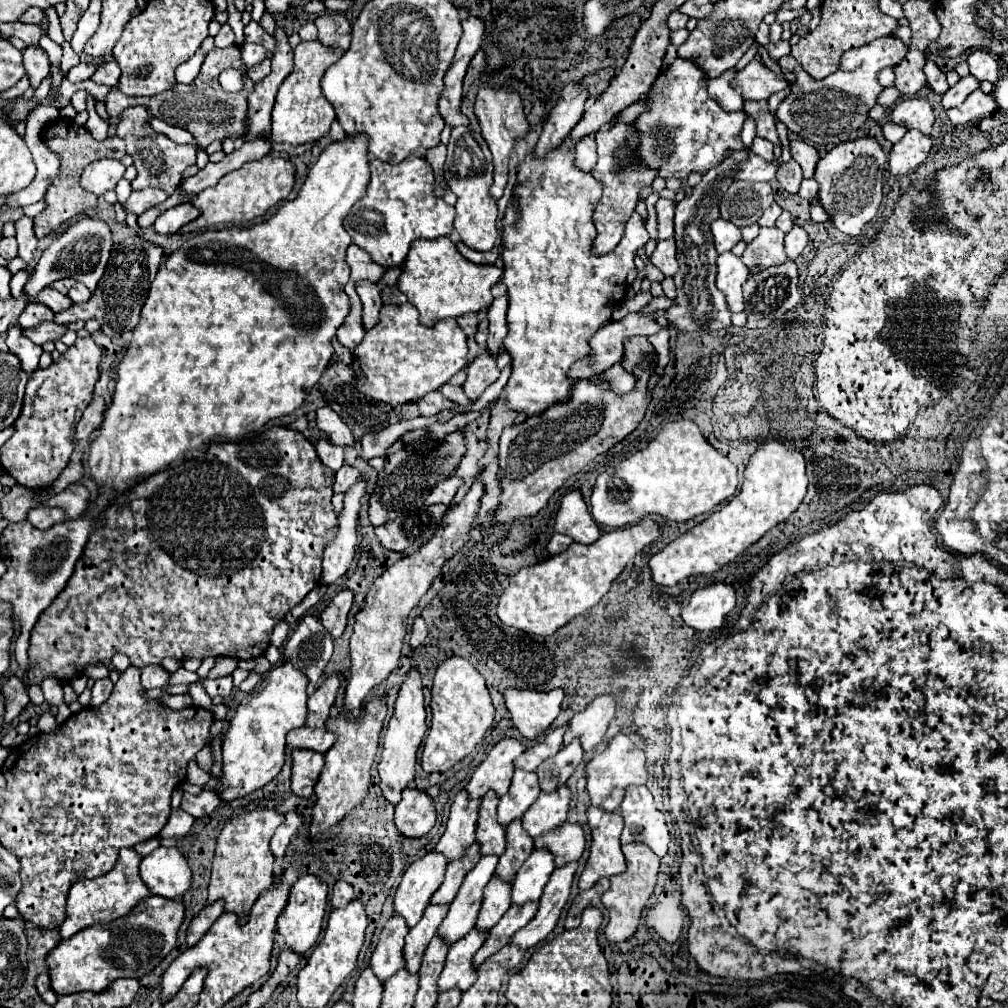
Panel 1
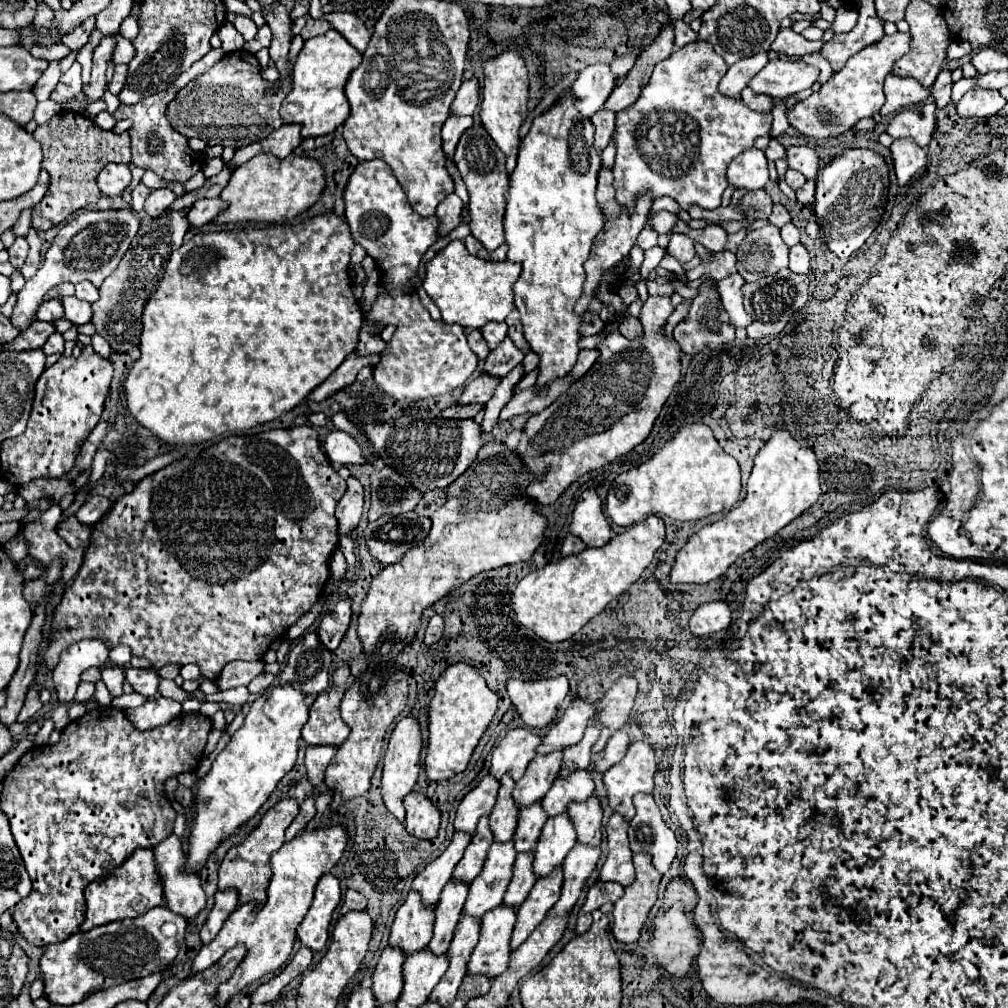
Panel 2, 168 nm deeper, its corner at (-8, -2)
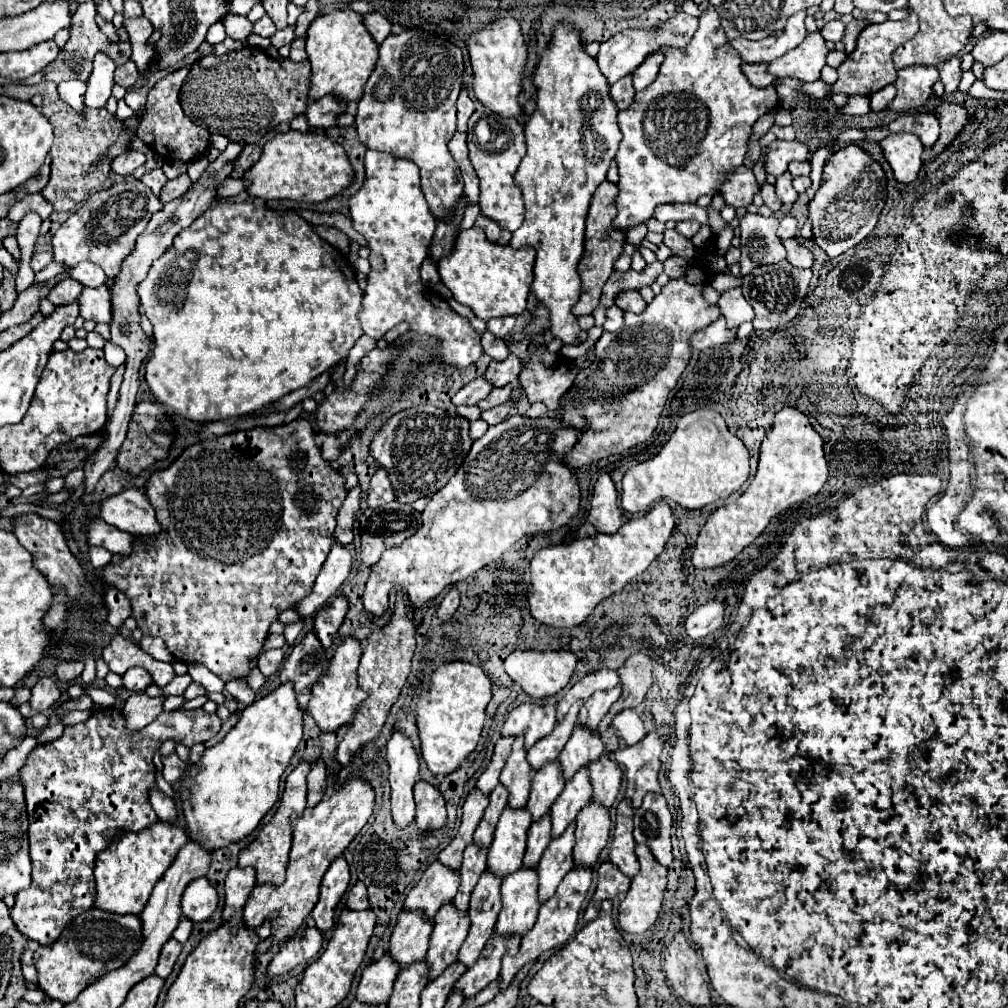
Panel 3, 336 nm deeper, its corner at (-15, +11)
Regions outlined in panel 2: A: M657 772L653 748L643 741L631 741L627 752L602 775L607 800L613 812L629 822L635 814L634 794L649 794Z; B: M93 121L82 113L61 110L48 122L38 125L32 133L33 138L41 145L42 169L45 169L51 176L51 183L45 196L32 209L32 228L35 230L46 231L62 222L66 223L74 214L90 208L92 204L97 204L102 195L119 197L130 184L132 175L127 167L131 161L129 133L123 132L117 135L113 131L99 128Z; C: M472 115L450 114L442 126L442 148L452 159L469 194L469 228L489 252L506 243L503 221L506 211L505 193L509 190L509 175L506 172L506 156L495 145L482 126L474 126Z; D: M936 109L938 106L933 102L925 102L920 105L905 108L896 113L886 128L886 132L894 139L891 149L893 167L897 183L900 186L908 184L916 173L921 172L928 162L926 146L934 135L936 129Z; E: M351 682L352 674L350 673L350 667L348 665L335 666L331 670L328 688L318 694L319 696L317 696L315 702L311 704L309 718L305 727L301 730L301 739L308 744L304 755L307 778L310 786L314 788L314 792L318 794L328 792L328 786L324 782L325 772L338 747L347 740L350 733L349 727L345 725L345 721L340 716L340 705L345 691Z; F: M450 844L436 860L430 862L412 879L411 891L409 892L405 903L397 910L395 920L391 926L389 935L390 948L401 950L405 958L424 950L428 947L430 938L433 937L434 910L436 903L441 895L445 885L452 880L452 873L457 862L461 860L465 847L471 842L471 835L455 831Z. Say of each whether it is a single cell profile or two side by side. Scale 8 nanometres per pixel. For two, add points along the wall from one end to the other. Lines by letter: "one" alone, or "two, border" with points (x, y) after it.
A: one
B: two, border (126, 165), (119, 162), (110, 162), (96, 175), (96, 185), (102, 194)
C: two, border (472, 125), (459, 137), (451, 158)
D: two, border (894, 139), (896, 137), (910, 136), (925, 149)
E: two, border (308, 745), (327, 744), (337, 747)
F: two, border (411, 891), (413, 890), (420, 897), (420, 901), (424, 905), (435, 904)

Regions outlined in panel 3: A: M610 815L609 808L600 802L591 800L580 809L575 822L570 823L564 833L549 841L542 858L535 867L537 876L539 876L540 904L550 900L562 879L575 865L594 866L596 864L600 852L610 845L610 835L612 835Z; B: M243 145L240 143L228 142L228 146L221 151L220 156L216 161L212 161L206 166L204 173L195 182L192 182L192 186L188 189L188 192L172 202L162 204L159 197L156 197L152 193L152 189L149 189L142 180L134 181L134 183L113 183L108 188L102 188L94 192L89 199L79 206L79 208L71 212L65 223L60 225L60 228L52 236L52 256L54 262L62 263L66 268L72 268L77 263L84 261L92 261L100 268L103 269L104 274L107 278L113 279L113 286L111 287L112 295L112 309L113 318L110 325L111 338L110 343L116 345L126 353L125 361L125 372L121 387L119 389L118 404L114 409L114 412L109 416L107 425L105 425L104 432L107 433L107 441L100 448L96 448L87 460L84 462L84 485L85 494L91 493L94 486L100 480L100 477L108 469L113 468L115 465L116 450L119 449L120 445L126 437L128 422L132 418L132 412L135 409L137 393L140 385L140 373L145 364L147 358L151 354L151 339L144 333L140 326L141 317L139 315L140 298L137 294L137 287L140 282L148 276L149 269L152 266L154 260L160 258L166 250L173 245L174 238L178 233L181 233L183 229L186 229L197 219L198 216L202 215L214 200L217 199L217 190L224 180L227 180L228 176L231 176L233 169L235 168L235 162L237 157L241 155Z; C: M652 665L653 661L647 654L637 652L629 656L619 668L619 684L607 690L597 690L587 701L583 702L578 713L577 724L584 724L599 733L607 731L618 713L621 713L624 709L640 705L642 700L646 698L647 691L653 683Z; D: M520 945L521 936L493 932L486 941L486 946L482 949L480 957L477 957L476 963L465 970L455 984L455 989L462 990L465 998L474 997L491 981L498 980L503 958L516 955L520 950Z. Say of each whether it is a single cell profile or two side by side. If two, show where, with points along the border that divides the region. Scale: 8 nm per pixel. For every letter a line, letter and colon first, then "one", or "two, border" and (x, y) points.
A: two, border (575, 822), (575, 842), (572, 849), (573, 862), (575, 864)
B: two, border (164, 204), (149, 219), (136, 238), (131, 252), (122, 262), (120, 271), (112, 278)
C: two, border (620, 683), (621, 692), (619, 697), (603, 715), (596, 727), (597, 729)
D: one

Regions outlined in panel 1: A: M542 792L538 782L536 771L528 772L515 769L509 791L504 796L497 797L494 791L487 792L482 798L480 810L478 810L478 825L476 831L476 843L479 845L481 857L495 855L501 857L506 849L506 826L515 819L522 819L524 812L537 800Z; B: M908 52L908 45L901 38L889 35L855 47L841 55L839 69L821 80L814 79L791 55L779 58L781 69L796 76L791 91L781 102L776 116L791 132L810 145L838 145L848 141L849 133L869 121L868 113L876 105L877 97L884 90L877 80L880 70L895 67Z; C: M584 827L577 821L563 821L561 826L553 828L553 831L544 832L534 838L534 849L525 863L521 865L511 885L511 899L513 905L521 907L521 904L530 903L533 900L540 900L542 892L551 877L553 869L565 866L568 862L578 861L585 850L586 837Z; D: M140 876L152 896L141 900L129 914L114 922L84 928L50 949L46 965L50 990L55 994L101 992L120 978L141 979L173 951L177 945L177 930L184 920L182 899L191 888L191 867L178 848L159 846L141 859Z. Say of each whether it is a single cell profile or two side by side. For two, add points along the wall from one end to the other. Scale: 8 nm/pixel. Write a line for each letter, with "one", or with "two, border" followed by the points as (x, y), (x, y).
A: two, border (500, 797), (496, 807), (497, 820), (505, 827)
B: one
C: two, border (534, 847), (544, 847), (548, 850), (552, 854), (553, 862), (556, 866)
D: two, border (152, 895), (156, 894), (162, 897), (181, 900)

